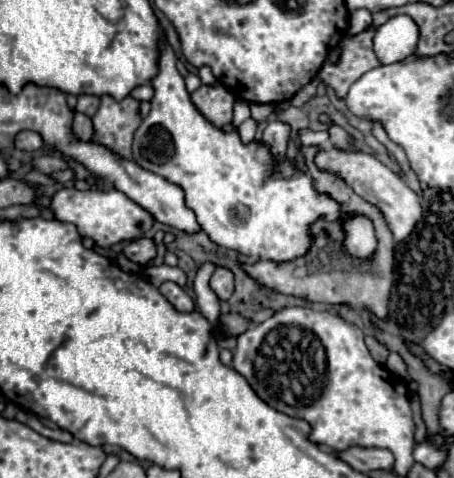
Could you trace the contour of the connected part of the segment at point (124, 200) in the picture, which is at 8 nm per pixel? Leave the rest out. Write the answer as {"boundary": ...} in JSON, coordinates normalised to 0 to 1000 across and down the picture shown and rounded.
{"boundary":[[[130,395],[112,416],[112,437],[126,462],[161,467],[174,479],[178,496],[205,500],[218,517],[244,517],[267,504],[306,500],[337,471],[337,454],[258,395]]]}

